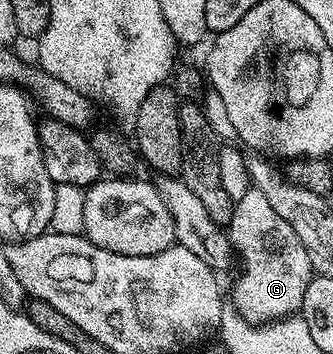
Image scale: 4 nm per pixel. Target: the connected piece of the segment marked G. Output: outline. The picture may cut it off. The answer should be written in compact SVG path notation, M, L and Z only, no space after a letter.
M252 187L241 195L239 201L234 202L231 210L231 223L229 226L229 236L231 238L232 250L237 254L237 261L243 266L239 269L239 278L235 281L229 297L233 300L233 308L247 321L256 323L266 323L277 321L280 317L290 317L298 314L303 308L305 299L305 287L309 287L313 272L309 261L309 256L305 253L304 247L297 239L296 232L285 220L273 211L272 204L265 199L265 195L258 189Z

